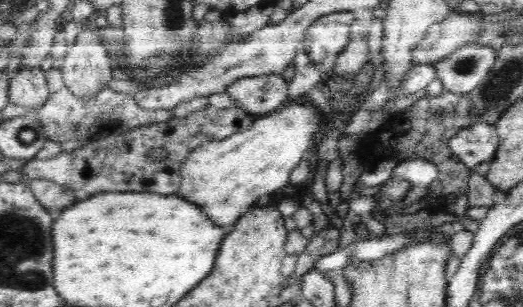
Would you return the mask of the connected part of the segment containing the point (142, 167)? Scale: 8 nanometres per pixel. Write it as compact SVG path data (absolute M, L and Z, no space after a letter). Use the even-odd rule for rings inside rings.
M207 104L185 118L171 117L166 121L137 127L124 133L119 129L110 131L109 135L106 133L93 139L83 148L71 153L61 152L45 160L33 158L27 161L20 171L26 183L36 178L45 178L75 191L78 193L78 200L105 190L173 195L179 190L180 168L189 152L206 142L221 140L251 128L257 117L243 108L223 109ZM152 147L164 147L167 156L162 161L148 160L145 155Z

